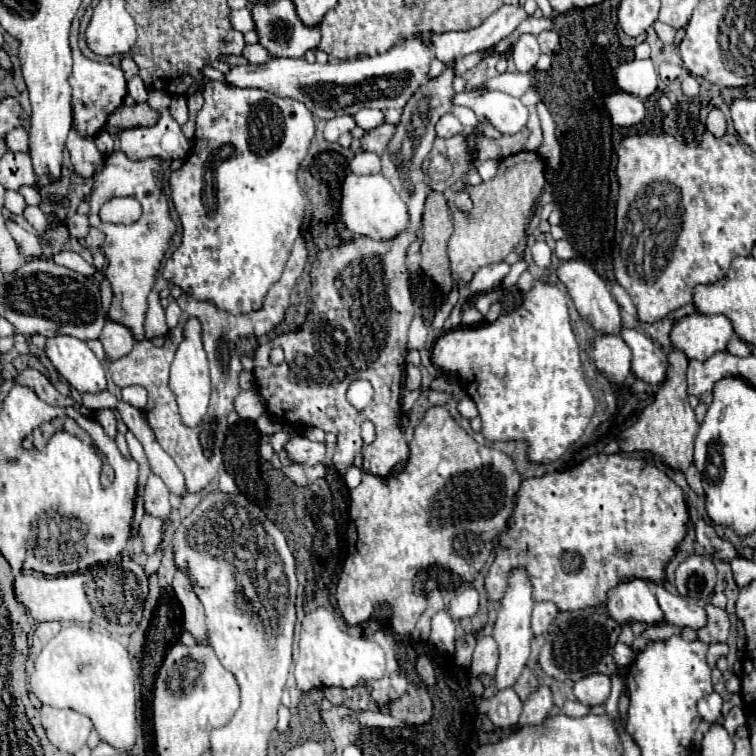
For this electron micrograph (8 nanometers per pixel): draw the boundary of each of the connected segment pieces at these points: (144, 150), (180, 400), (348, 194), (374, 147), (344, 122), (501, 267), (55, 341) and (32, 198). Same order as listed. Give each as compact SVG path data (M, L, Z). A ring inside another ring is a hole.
M149 91L147 103L158 113L161 113L161 117L151 127L137 127L137 129L125 129L125 131L121 131L119 133L121 151L129 159L133 159L133 161L141 161L141 159L147 159L147 157L161 157L163 161L187 157L189 151L191 151L191 141L187 141L183 137L179 123L170 115L169 105L171 103L171 95L165 93L165 91Z
M189 319L185 323L185 339L177 349L177 357L171 365L171 379L169 379L171 391L177 397L177 405L179 405L179 415L181 421L187 427L197 427L197 423L201 423L201 419L205 417L205 411L209 407L209 393L211 393L211 385L209 385L209 369L207 369L207 355L203 351L203 343L201 343L201 325L197 319Z
M349 173L343 181L341 193L341 219L353 237L365 235L373 241L389 241L407 231L409 207L405 207L405 201L397 195L397 191L393 191L393 185L381 173L365 177Z
M383 123L381 127L375 127L373 131L367 131L363 137L361 137L361 147L365 151L371 151L371 153L377 153L381 155L387 147L387 143L391 141L395 133L395 125L391 123Z
M343 115L343 117L335 117L335 119L329 119L327 125L325 125L325 139L327 141L337 141L339 135L351 131L355 127L355 121L351 115Z
M495 263L495 265L489 265L489 267L483 267L475 273L475 277L471 279L469 283L469 289L471 289L471 295L477 295L479 291L487 291L491 289L493 285L501 283L501 279L509 273L509 265L507 263Z
M55 335L45 343L45 355L55 371L81 393L97 393L107 389L105 369L89 345L71 335Z
M21 187L19 193L25 197L27 205L41 205L43 203L43 195L33 187Z

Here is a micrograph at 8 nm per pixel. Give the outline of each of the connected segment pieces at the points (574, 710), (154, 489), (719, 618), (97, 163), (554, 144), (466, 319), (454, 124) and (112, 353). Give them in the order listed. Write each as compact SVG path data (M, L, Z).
M565 701L561 707L561 713L569 715L569 717L583 717L587 713L605 713L605 707L583 707L579 701Z
M149 475L143 501L145 501L145 511L149 515L159 517L159 519L167 519L169 517L169 513L171 513L169 489L165 487L165 483L157 475Z
M707 604L705 607L707 614L707 625L697 631L697 637L705 643L715 643L715 641L727 641L730 632L730 621L727 619L725 609Z
M75 129L69 131L67 149L69 149L69 153L71 153L71 163L73 163L73 167L75 167L75 171L77 171L81 177L91 177L91 175L103 165L105 155L97 149L95 139L93 139L93 137L85 139L85 137L79 135Z
M540 102L537 105L538 116L542 119L543 143L537 153L545 159L553 169L558 169L561 163L561 146L555 132L555 123L546 105Z
M467 303L467 305L463 307L463 325L471 327L471 325L477 325L477 323L481 323L481 321L483 321L483 315L475 309L473 303Z
M451 113L443 115L437 123L437 135L439 137L453 137L453 135L459 135L461 131L463 131L463 125Z
M111 319L105 321L103 327L103 347L107 351L107 361L115 361L119 357L125 357L135 345L133 333L129 331L129 327L115 323Z

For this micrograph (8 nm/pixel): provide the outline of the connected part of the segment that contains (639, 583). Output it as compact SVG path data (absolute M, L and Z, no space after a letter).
M623 579L619 585L609 589L607 611L619 625L623 625L625 621L663 621L655 593L653 589L649 589L649 583L645 579Z

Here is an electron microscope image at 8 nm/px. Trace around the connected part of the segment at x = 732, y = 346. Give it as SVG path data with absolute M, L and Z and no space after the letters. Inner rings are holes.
M733 337L733 339L729 341L727 351L729 351L731 355L737 355L737 357L747 357L747 355L751 353L751 351L749 351L749 347L747 347L743 341L739 341L737 337Z

